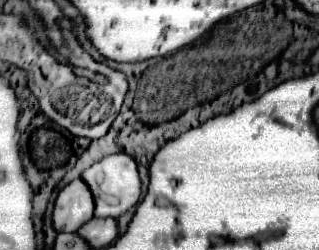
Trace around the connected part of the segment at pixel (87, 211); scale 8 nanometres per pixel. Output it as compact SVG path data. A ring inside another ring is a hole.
M81 179L65 185L53 205L53 229L57 233L75 233L83 223L93 217L95 203L91 201L91 191Z

